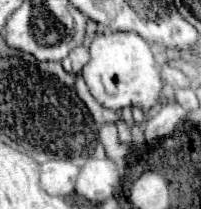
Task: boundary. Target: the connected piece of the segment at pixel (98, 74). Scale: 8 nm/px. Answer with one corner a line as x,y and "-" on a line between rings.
107,32
99,34
91,42
91,60
83,68
83,78
93,94
93,98
109,108
109,110
123,110
123,108
141,108
143,112
151,110
159,104
163,92
163,80
159,68
155,64
151,46
133,32

